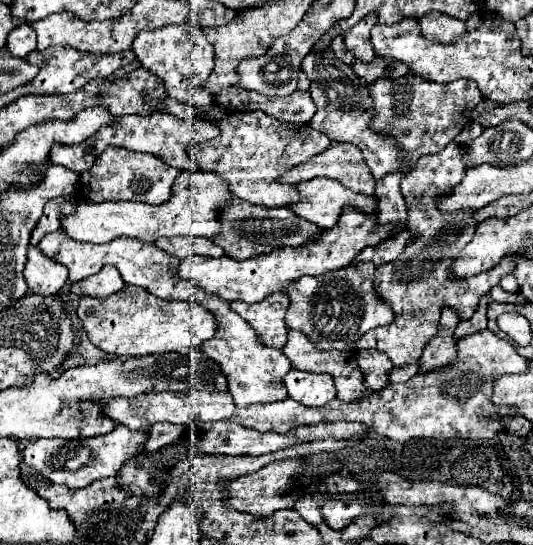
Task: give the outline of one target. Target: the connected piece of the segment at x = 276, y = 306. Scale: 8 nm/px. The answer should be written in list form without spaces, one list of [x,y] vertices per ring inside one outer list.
[[[276,292],[276,296],[264,298],[258,304],[244,304],[244,302],[232,302],[230,308],[238,312],[256,332],[262,344],[268,348],[282,348],[286,344],[288,326],[286,326],[286,312],[288,312],[290,298],[284,292]]]

